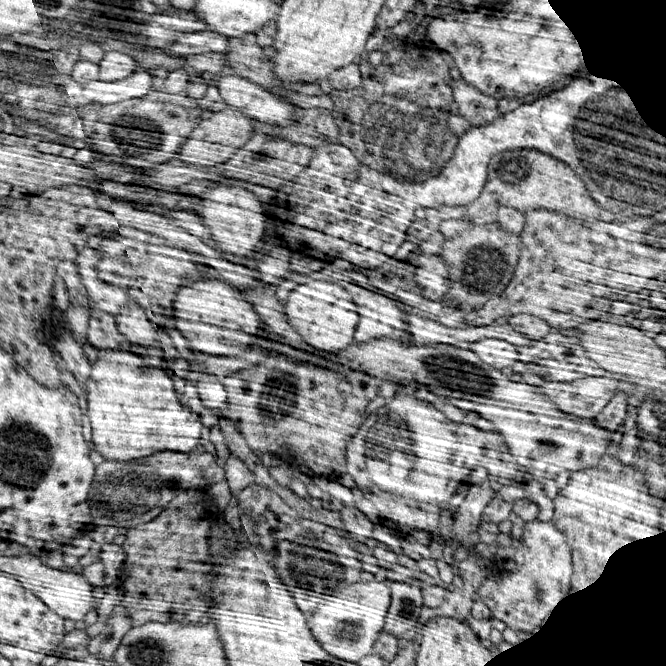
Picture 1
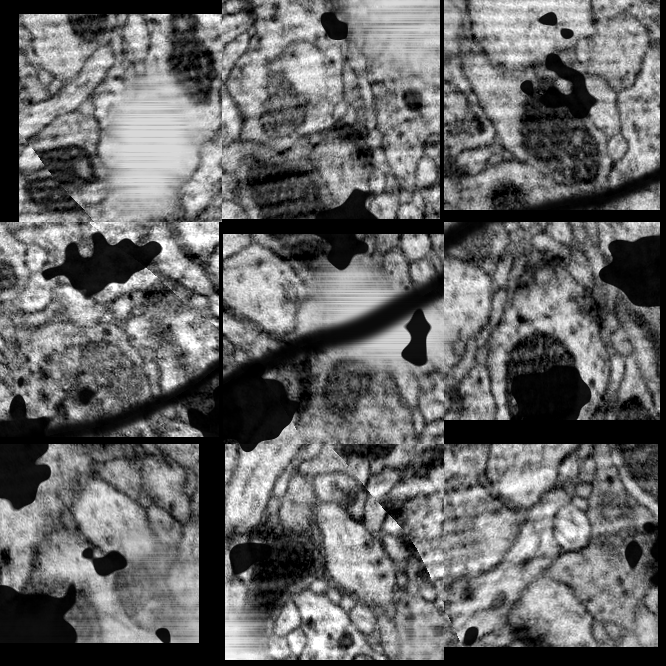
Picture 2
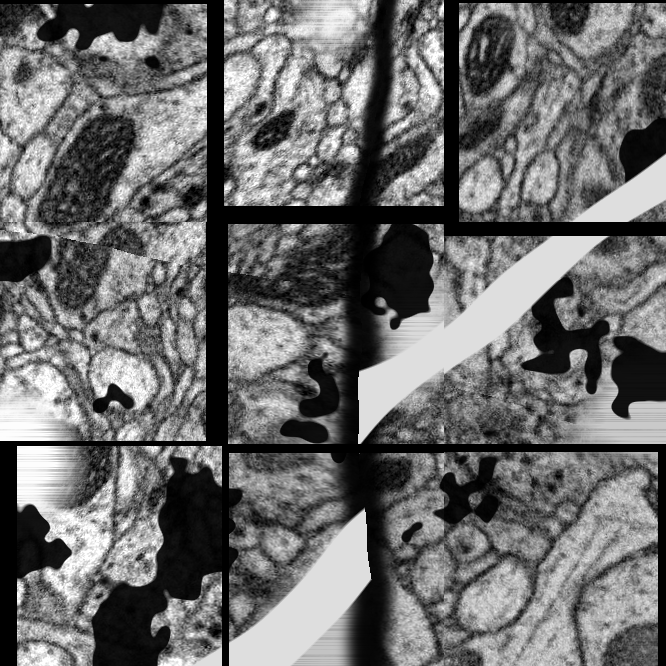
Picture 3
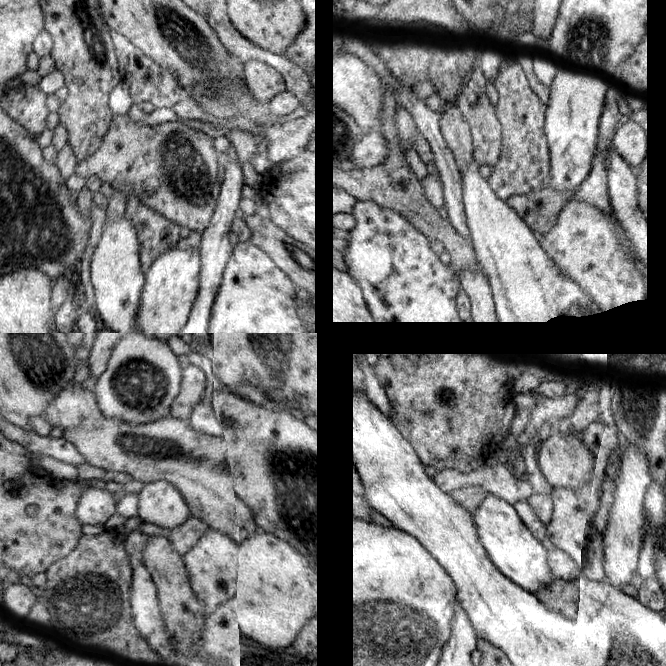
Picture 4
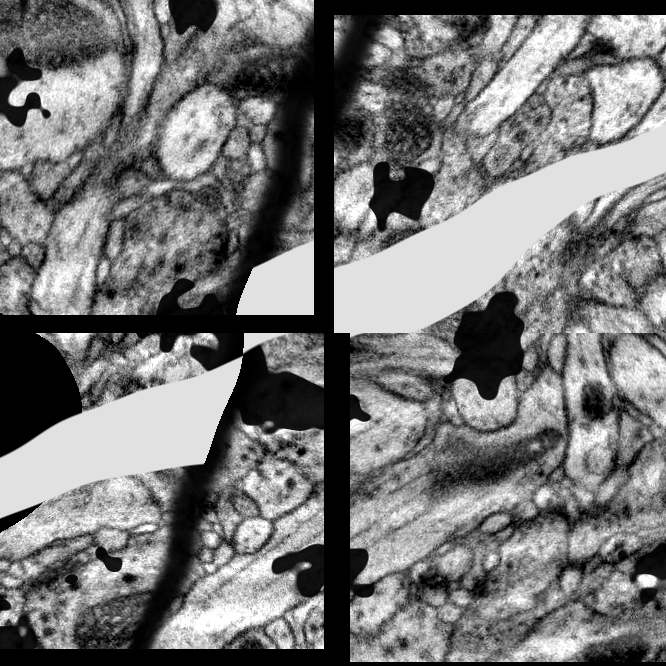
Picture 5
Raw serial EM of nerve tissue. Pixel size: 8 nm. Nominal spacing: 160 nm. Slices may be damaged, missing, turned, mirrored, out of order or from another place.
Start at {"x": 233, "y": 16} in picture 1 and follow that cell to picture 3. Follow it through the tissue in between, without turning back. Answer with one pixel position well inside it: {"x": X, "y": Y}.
{"x": 492, "y": 602}

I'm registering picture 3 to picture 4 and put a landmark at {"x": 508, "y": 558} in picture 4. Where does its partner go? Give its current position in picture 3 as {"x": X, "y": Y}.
{"x": 522, "y": 594}

